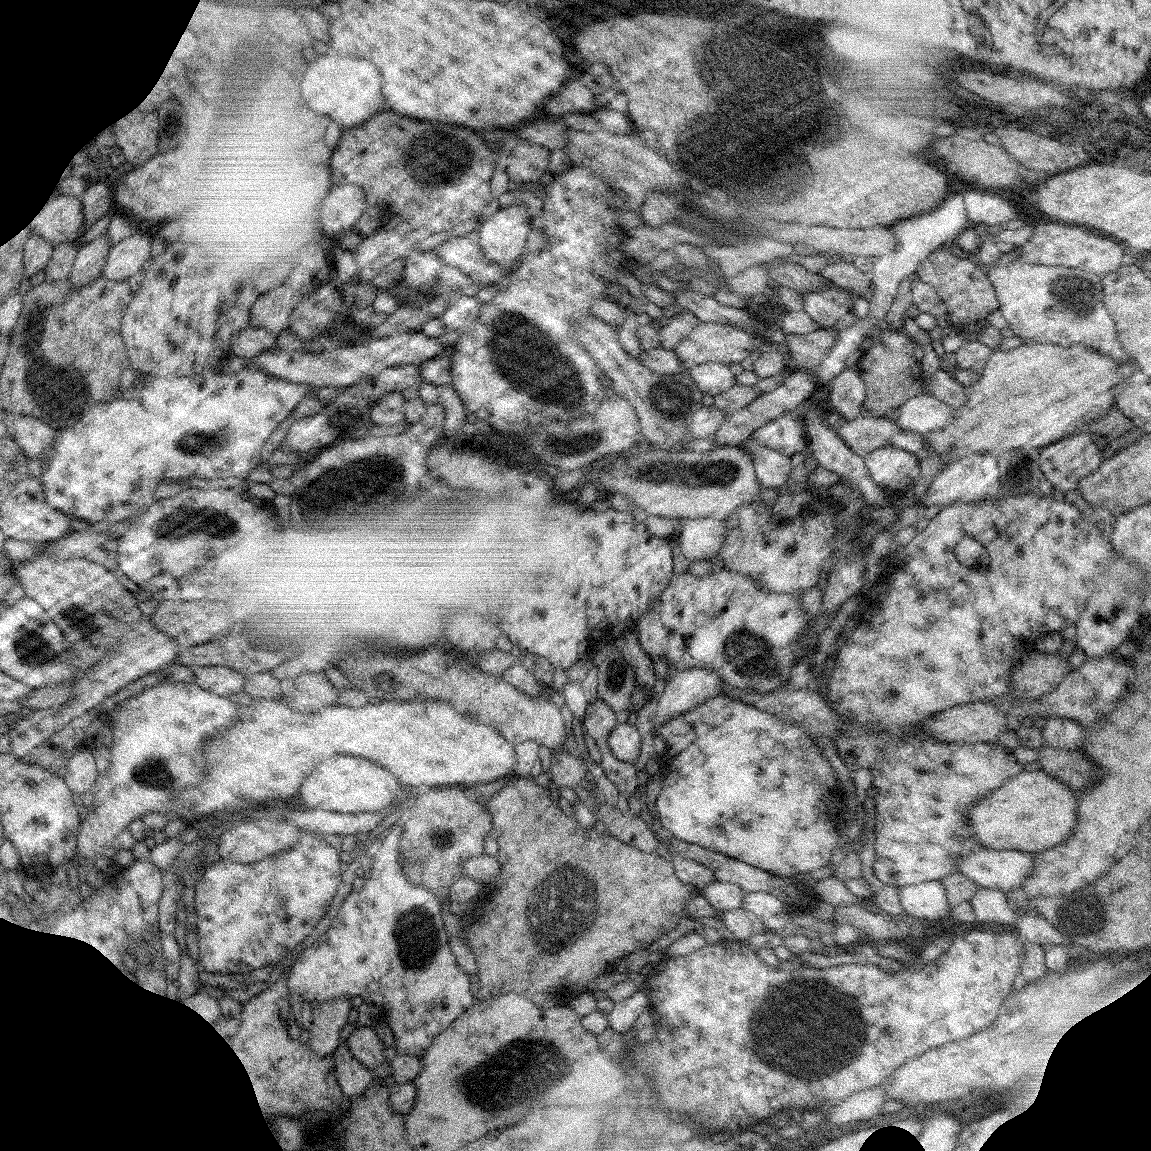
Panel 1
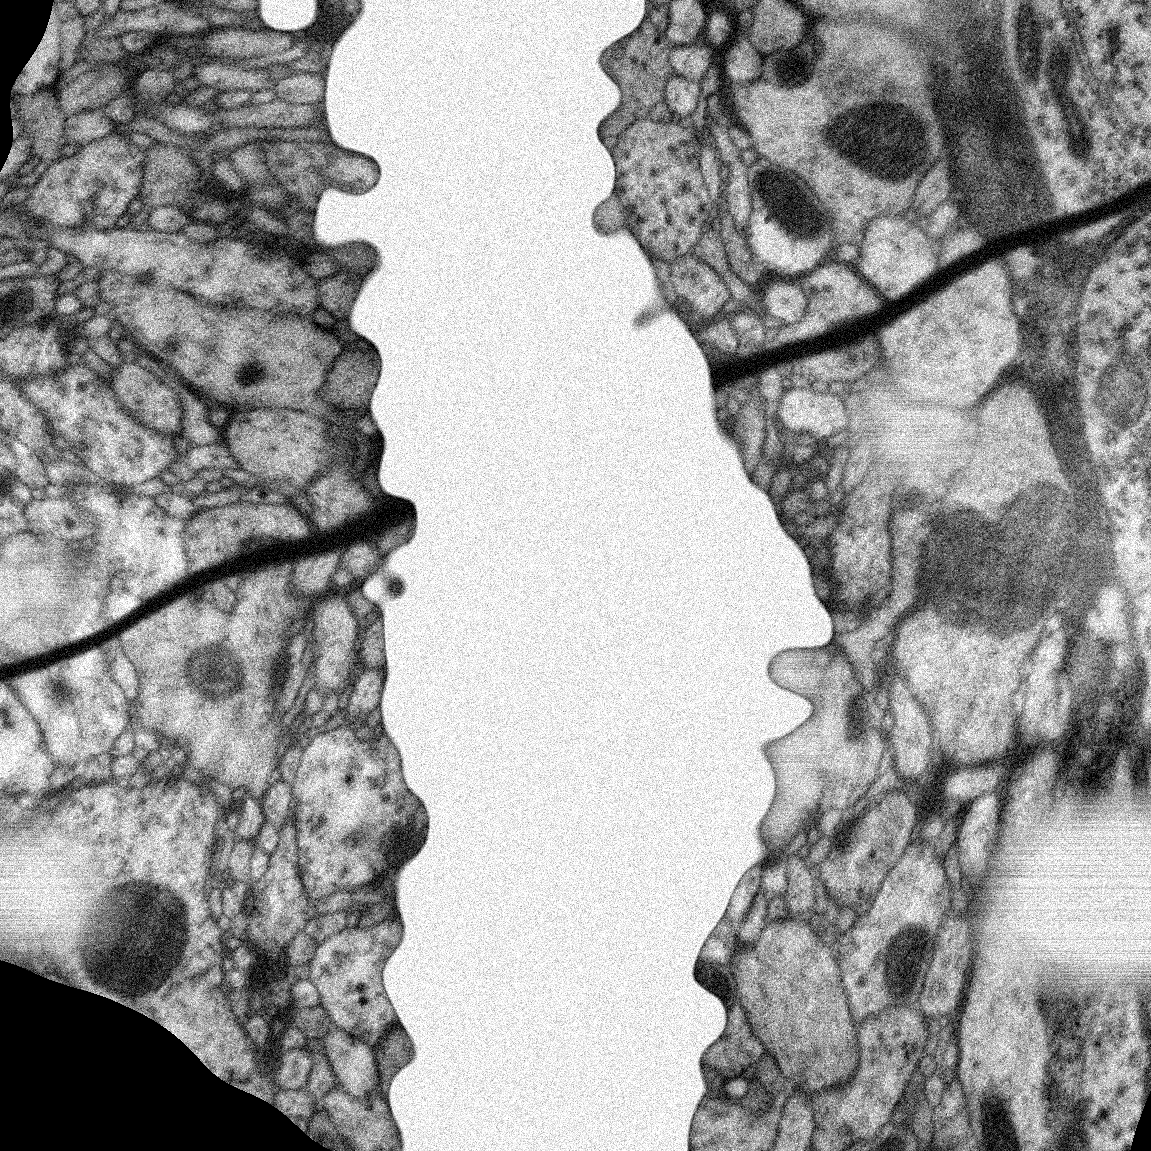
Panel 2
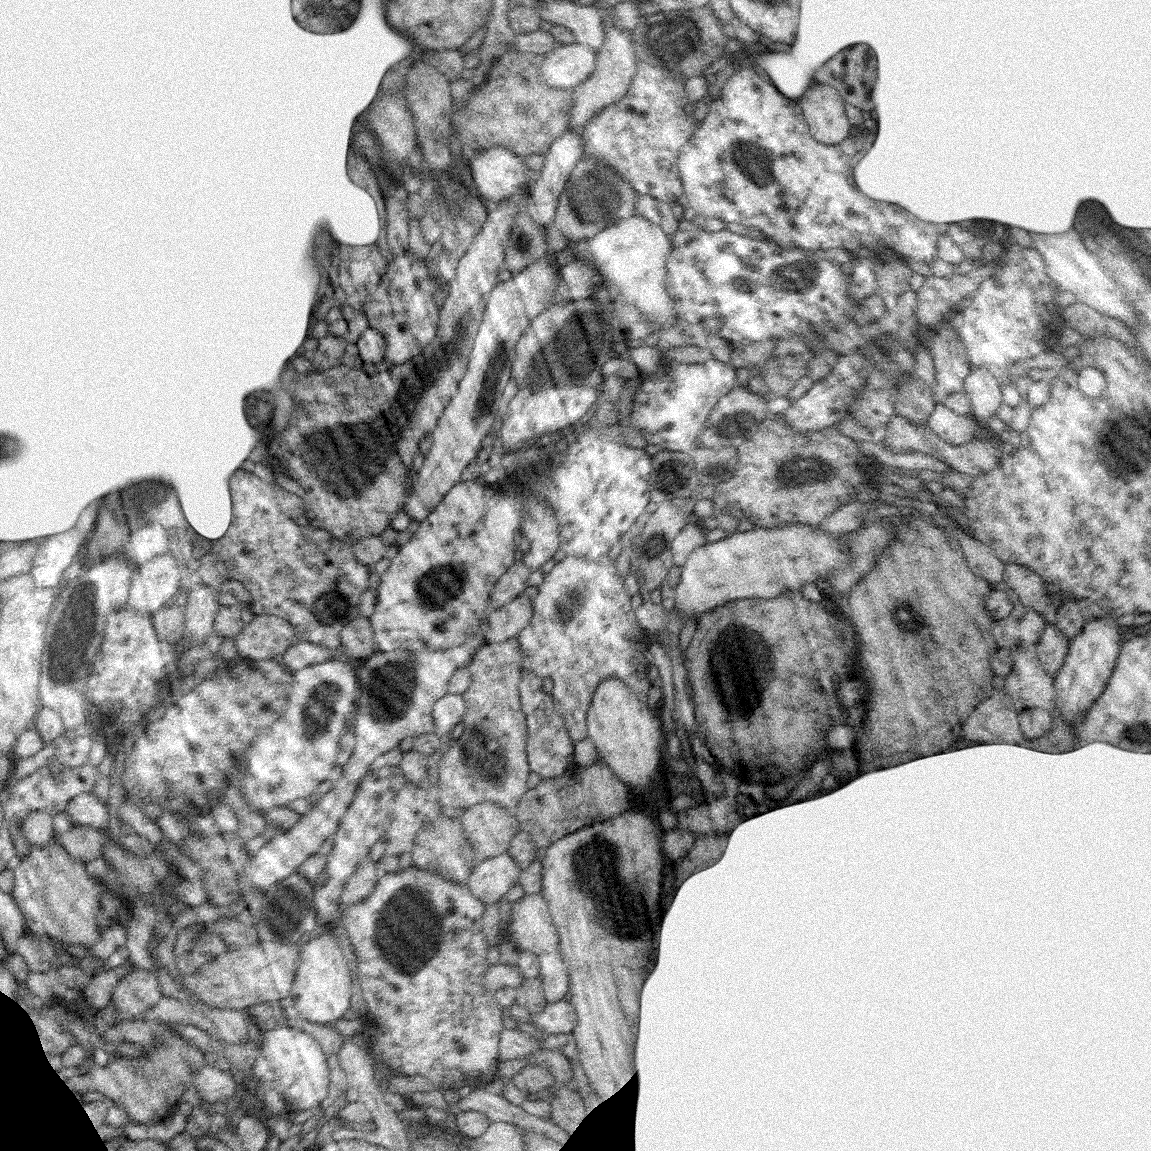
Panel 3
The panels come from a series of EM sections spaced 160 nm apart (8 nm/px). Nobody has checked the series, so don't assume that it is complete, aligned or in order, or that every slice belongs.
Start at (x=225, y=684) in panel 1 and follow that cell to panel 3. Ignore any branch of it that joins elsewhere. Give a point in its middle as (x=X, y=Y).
(x=492, y=880)

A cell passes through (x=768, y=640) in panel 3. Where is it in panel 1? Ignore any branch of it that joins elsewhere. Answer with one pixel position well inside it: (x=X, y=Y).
(x=442, y=834)

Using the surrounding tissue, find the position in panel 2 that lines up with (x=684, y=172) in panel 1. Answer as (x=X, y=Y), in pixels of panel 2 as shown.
(x=913, y=523)

